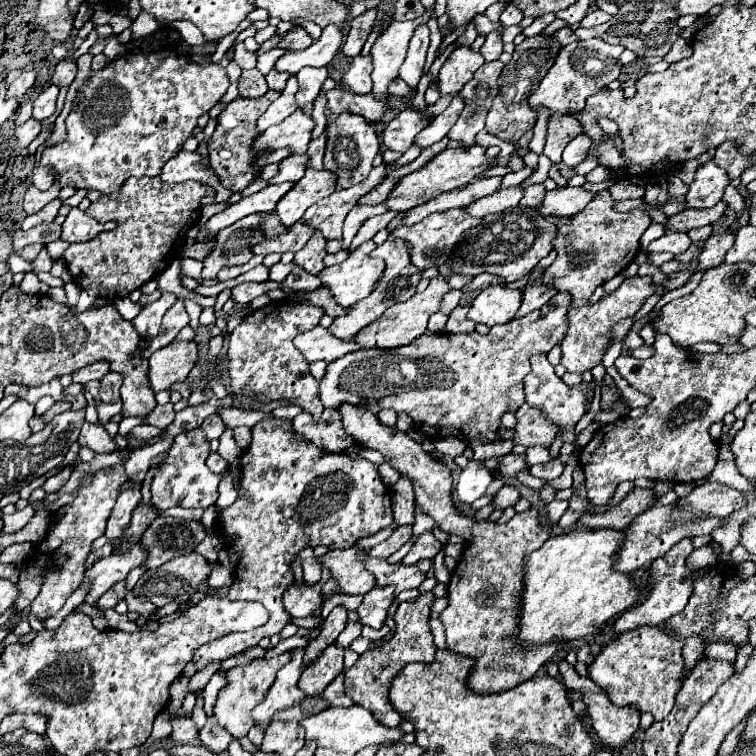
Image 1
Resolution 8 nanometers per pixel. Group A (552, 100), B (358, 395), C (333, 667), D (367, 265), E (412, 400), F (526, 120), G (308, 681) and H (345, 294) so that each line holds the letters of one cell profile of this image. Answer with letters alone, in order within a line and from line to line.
A
B E
C G
D H
F

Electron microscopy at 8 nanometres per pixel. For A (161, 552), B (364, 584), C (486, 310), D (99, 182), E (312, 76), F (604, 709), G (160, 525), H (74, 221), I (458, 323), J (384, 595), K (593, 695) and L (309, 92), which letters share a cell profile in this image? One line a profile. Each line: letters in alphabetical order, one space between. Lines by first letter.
A G
B
C
D
E L
F K
H
I
J

